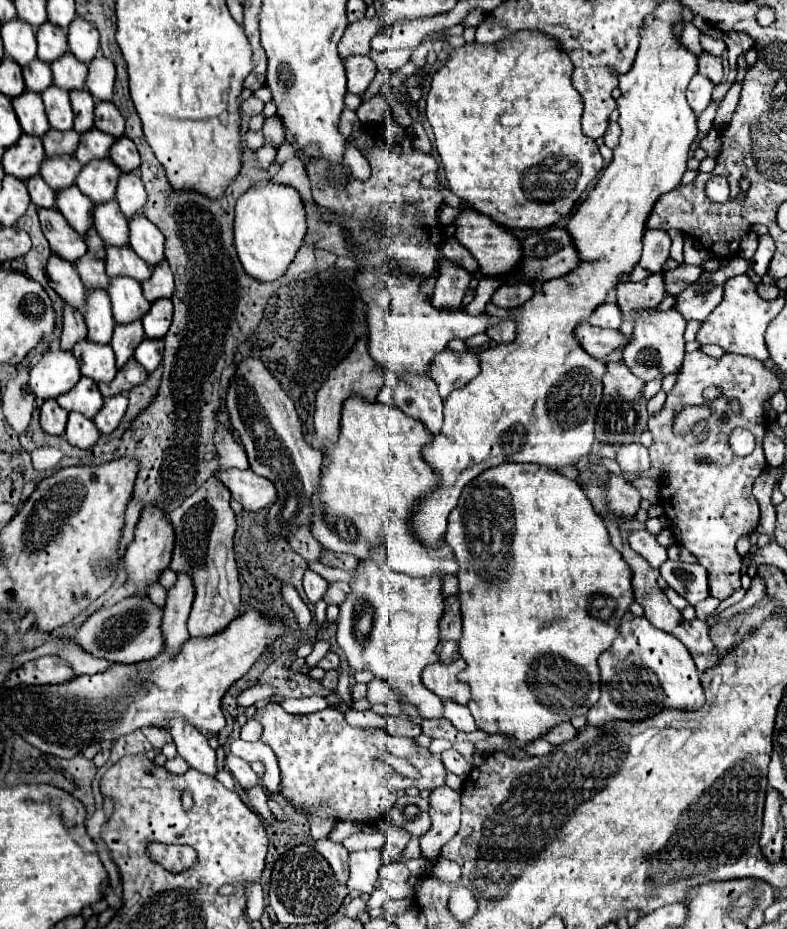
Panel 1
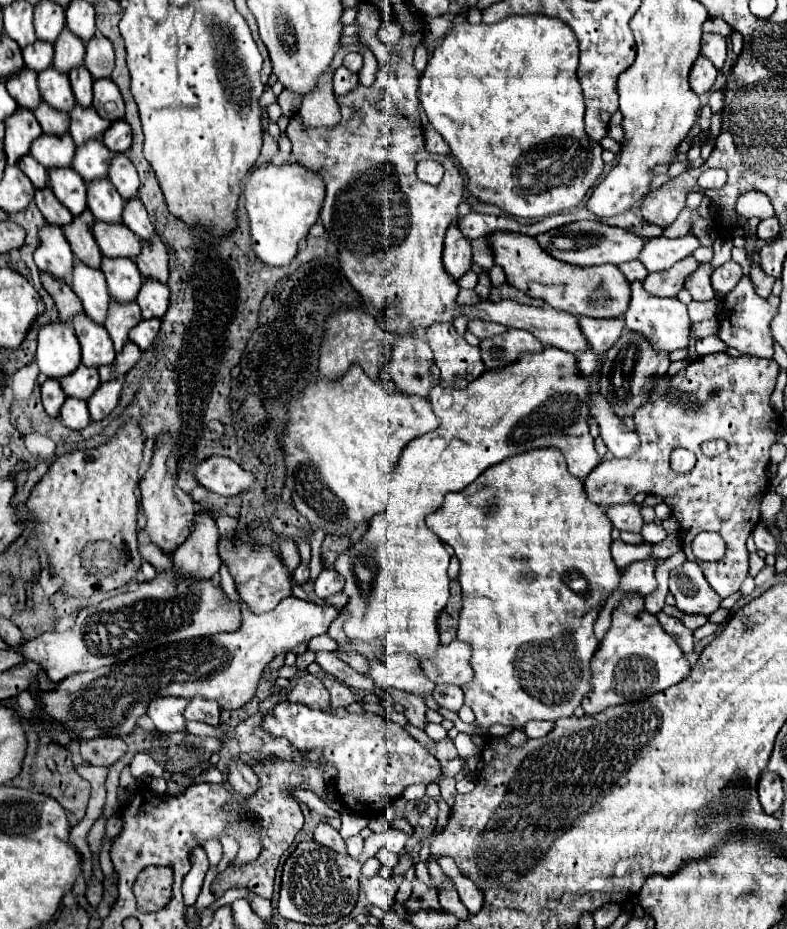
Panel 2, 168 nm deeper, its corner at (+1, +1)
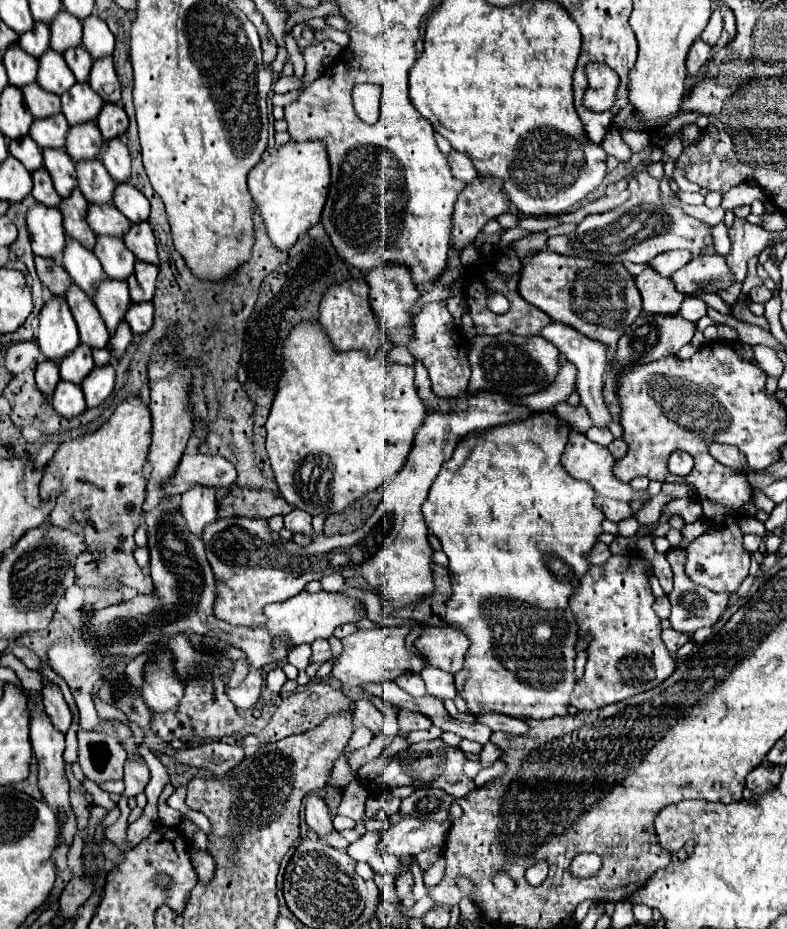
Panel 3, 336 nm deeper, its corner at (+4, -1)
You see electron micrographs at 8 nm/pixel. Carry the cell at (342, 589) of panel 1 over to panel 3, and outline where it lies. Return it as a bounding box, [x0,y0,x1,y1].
[321,573,345,593]

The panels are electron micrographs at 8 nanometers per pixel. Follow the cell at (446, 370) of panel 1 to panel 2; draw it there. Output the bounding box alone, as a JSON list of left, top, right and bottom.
[426,321,484,389]

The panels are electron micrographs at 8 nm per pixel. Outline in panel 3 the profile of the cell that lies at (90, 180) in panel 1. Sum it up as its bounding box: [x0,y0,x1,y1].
[65,123,103,163]

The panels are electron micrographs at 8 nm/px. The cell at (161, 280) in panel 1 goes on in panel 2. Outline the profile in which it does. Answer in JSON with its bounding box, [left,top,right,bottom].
[136,235,168,283]

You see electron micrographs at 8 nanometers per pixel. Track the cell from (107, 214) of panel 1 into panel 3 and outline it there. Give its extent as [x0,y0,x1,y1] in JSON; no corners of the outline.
[77,159,117,205]

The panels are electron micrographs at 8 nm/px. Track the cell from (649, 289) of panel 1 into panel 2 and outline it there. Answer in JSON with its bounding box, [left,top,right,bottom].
[644,255,698,297]

